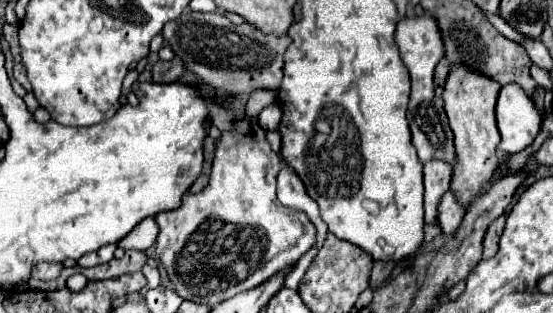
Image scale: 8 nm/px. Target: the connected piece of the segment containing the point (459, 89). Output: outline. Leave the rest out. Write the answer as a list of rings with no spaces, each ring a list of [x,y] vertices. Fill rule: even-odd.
[[[452,67],[446,87],[444,87],[444,109],[450,119],[450,129],[454,133],[454,149],[456,149],[456,163],[452,173],[450,191],[454,193],[456,201],[468,207],[476,195],[480,195],[494,173],[498,171],[500,159],[496,147],[500,143],[500,133],[496,127],[494,107],[498,97],[500,85],[484,75],[474,75],[466,71],[466,67]]]

